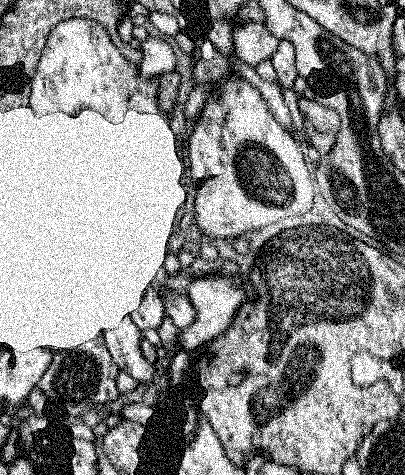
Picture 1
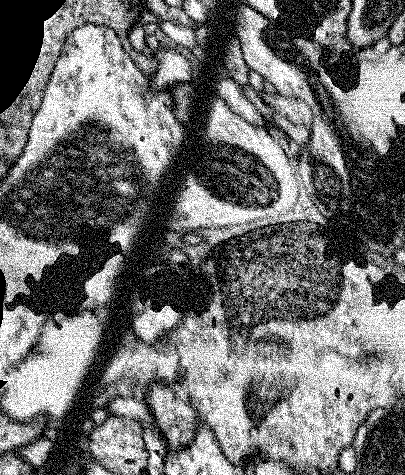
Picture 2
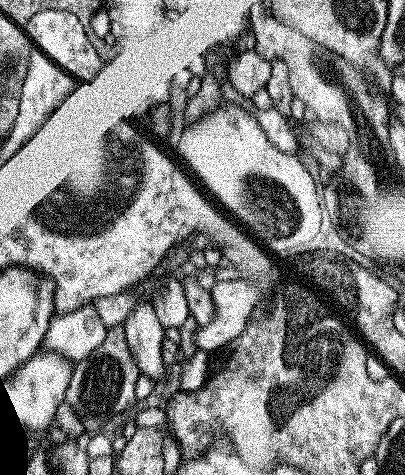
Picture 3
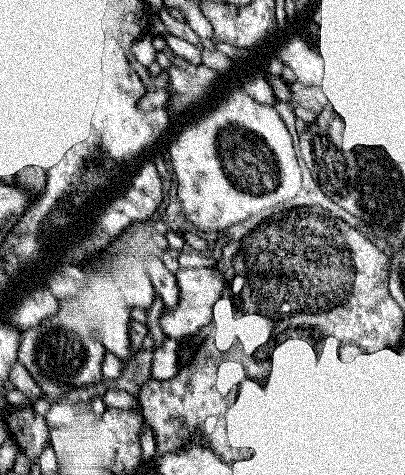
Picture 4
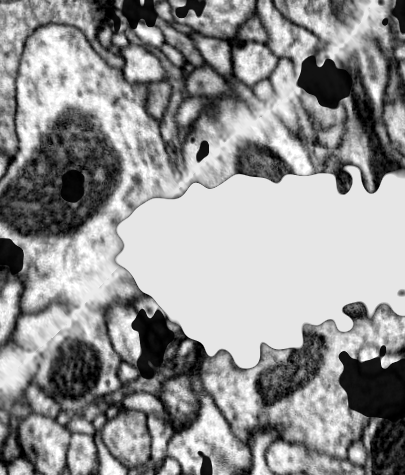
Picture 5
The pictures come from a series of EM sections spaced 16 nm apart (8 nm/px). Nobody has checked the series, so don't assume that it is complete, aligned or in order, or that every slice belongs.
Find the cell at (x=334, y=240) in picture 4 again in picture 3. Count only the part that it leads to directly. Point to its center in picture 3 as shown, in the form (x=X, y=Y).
(x=294, y=386)

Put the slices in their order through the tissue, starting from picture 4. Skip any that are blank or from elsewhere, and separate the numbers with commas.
4, 3, 2, 1, 5

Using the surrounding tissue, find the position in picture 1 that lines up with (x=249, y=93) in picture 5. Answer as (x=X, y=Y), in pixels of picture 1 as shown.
(x=252, y=74)

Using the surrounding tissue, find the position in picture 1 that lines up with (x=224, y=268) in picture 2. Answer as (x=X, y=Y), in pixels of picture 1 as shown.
(x=266, y=274)

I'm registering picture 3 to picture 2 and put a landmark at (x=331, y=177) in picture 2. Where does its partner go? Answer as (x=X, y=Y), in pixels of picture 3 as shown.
(x=360, y=207)

